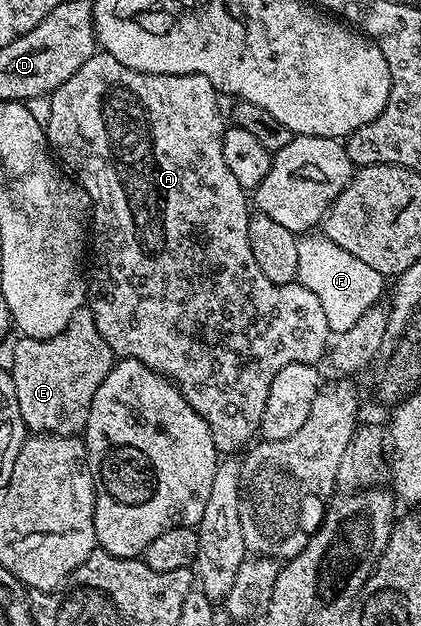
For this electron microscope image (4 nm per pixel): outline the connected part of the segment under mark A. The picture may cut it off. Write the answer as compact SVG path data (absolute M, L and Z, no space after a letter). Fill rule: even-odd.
M98 50L91 58L87 58L87 62L83 62L83 66L79 66L79 70L75 70L75 74L71 74L71 78L67 78L67 82L63 82L63 86L56 88L49 96L51 116L50 120L43 127L45 135L49 138L49 147L54 157L60 161L68 175L72 176L78 184L84 186L89 195L89 201L93 203L93 211L91 213L91 260L93 256L93 273L90 271L87 276L87 307L93 312L95 326L99 330L99 334L103 334L103 342L107 342L107 346L111 346L114 357L123 360L138 360L143 362L143 366L147 366L161 376L172 380L176 384L177 389L183 394L183 398L187 398L187 402L207 422L207 426L211 430L211 438L215 442L217 449L225 454L237 454L237 451L240 453L258 435L261 419L263 418L263 406L267 406L267 390L271 390L271 381L275 379L275 374L279 374L279 370L283 370L283 366L291 366L295 362L317 364L320 361L320 356L322 359L330 347L331 333L327 326L327 314L323 314L323 306L319 303L319 298L315 298L315 294L311 294L311 290L307 290L299 282L292 284L276 284L271 282L271 278L267 278L267 274L263 274L263 270L259 270L259 265L255 263L255 254L251 254L251 238L247 234L251 204L250 201L249 204L245 201L247 189L239 186L239 182L235 179L235 174L231 174L231 170L227 167L227 162L223 159L223 138L225 137L227 120L225 121L221 117L221 104L217 99L219 99L219 93L214 88L213 83L199 74L147 74L139 70L131 70L131 66L123 66L123 62L119 62L119 58Z

